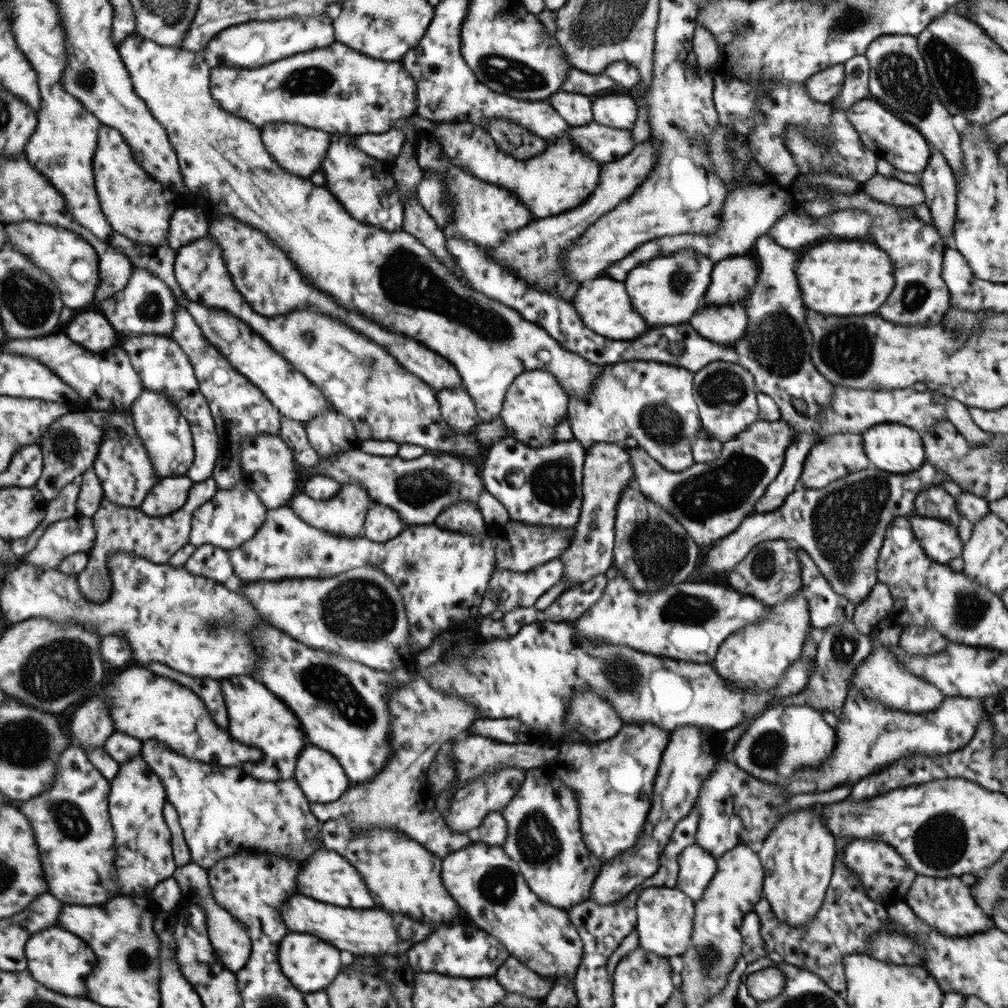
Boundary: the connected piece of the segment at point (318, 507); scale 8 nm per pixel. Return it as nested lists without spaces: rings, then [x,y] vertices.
[[[351,483],[340,485],[339,490],[329,500],[315,500],[308,498],[303,492],[297,492],[287,504],[287,507],[309,526],[345,538],[361,535],[365,515],[372,506],[373,503],[367,498],[366,490],[361,485]]]

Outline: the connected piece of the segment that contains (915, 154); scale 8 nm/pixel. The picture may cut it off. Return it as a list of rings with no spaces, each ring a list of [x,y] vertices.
[[[874,98],[855,101],[845,110],[846,119],[855,129],[861,144],[870,150],[876,159],[885,160],[893,169],[911,174],[921,173],[929,161],[930,148],[924,136],[909,123],[901,122],[886,107]]]

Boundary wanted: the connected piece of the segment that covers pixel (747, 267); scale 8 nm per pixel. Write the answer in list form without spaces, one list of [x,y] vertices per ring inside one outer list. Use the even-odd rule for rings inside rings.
[[[735,255],[713,263],[704,304],[730,304],[744,300],[756,283],[759,264],[754,255]]]

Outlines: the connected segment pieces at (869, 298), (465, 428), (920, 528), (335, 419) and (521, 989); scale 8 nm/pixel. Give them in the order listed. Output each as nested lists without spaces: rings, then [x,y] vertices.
[[[827,240],[800,252],[795,274],[805,310],[829,316],[863,316],[875,312],[889,296],[892,270],[887,253],[873,243]]]
[[[461,387],[435,392],[443,422],[453,433],[467,435],[480,420],[467,392]]]
[[[910,515],[907,519],[927,558],[946,564],[960,555],[962,544],[953,525],[944,523],[944,519],[925,516]]]
[[[332,408],[305,422],[304,432],[311,448],[318,456],[325,458],[347,452],[359,445],[352,422]]]
[[[509,956],[497,968],[494,978],[506,992],[515,992],[525,998],[544,999],[551,990],[553,982],[545,980],[535,973],[519,962],[517,958]]]

